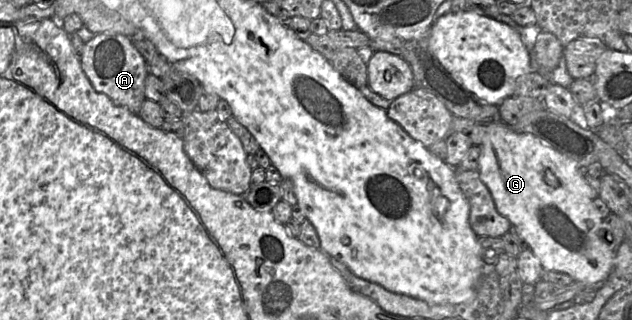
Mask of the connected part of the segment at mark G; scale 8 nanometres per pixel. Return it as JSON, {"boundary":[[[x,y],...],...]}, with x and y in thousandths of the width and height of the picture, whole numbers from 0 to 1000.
{"boundary":[[[797,381],[771,391],[759,459],[756,538],[772,588],[786,659],[801,678],[851,803],[859,844],[902,859],[910,881],[956,884],[972,838],[975,784],[965,772],[967,725],[951,722],[954,684],[938,638],[937,597],[922,525],[864,441],[839,416],[821,416]]]}

